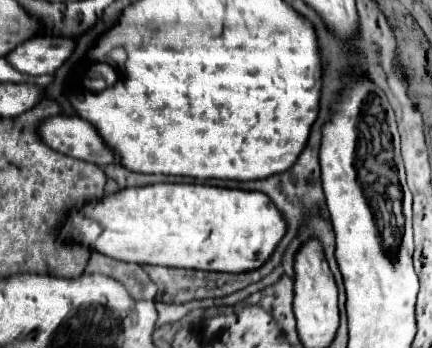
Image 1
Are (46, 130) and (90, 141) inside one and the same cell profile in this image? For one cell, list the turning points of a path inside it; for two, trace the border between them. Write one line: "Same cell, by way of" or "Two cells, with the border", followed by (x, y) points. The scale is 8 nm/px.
Same cell, by way of (65, 127)

